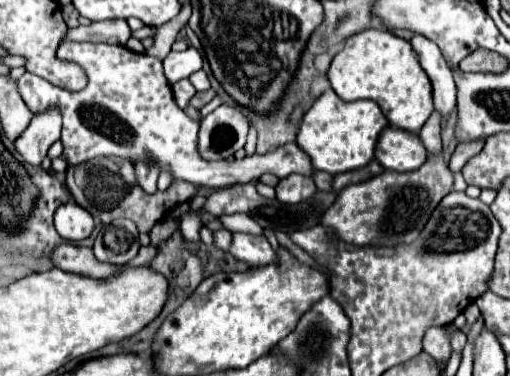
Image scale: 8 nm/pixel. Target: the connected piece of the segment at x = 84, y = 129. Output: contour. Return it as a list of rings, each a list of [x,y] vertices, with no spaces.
[[[62,43],[58,47],[60,61],[72,61],[88,75],[88,85],[74,93],[60,89],[38,75],[24,73],[18,79],[18,91],[32,113],[40,113],[52,105],[60,105],[64,117],[62,145],[68,165],[76,165],[94,157],[126,157],[132,163],[140,159],[156,159],[162,169],[168,169],[174,179],[190,181],[200,187],[230,187],[260,179],[264,173],[274,173],[284,179],[290,173],[312,173],[310,157],[296,145],[286,143],[264,155],[246,155],[244,159],[208,163],[196,151],[196,127],[174,101],[172,87],[162,71],[162,61],[150,55],[140,55],[122,45],[106,43]]]

